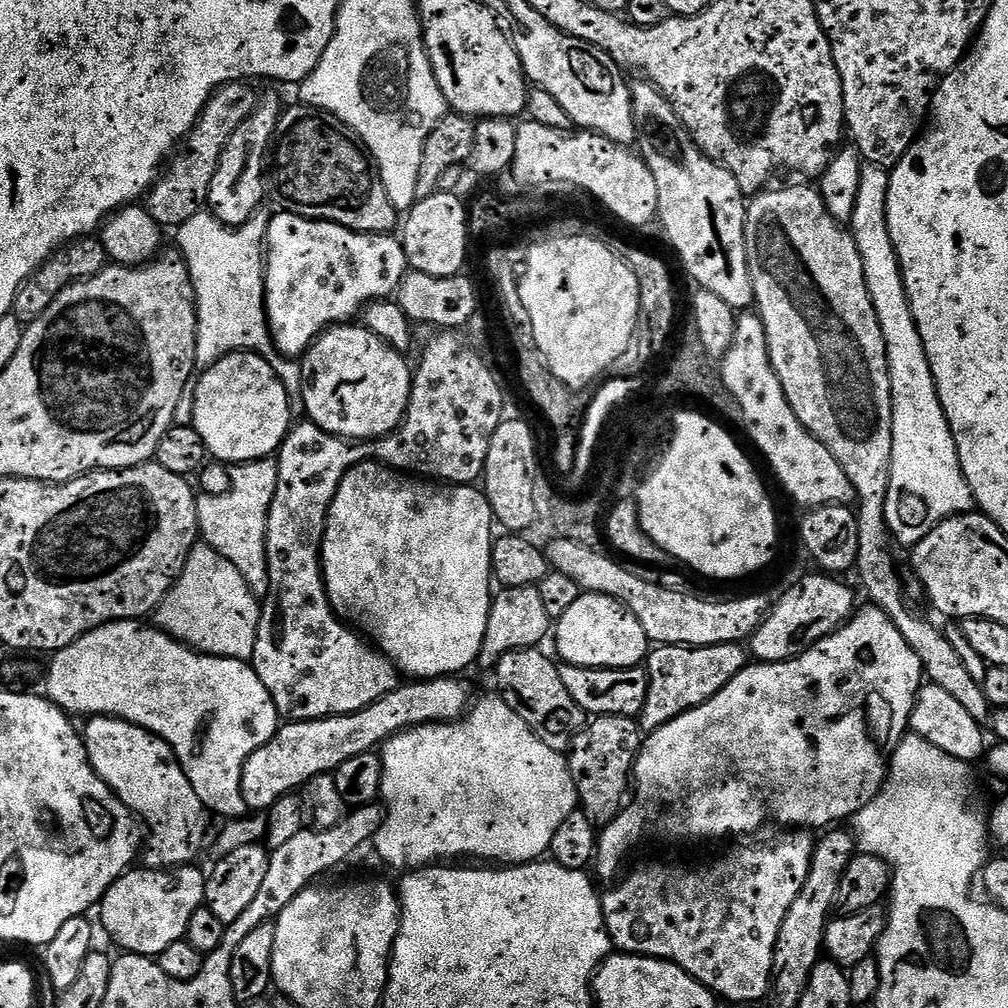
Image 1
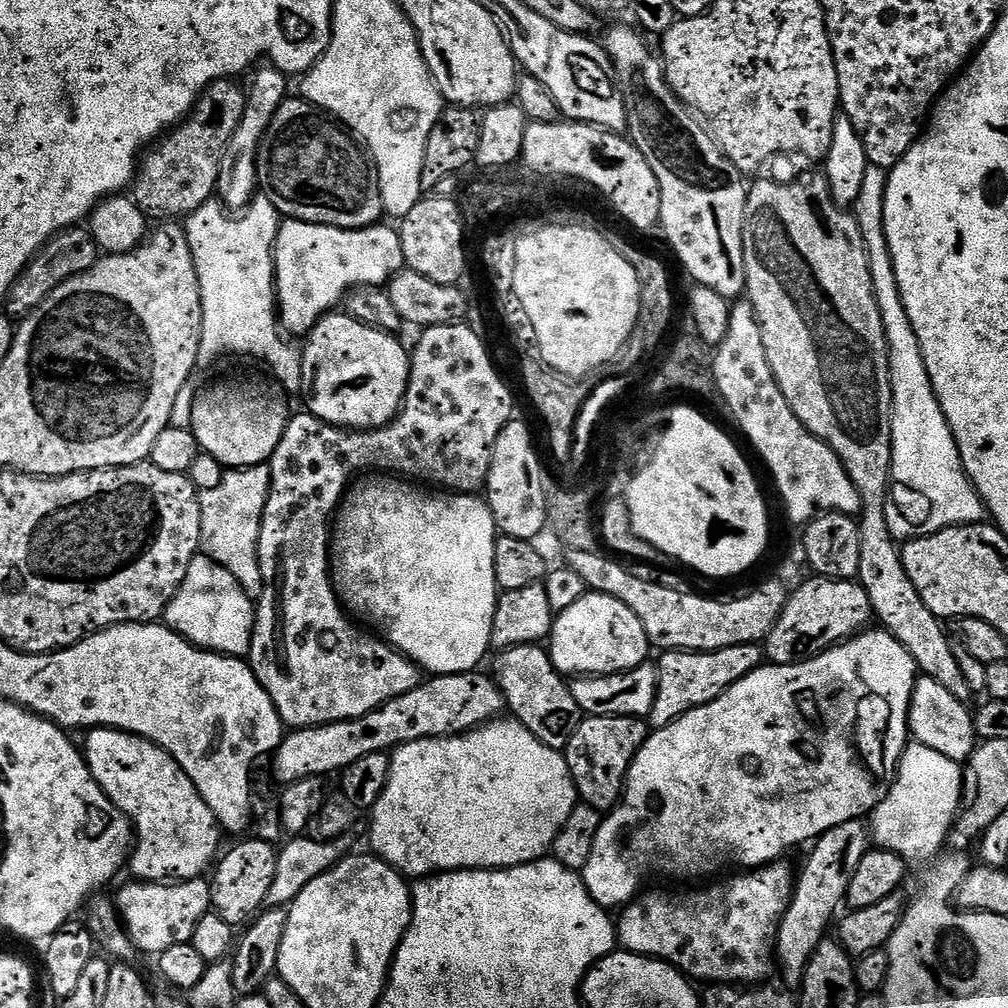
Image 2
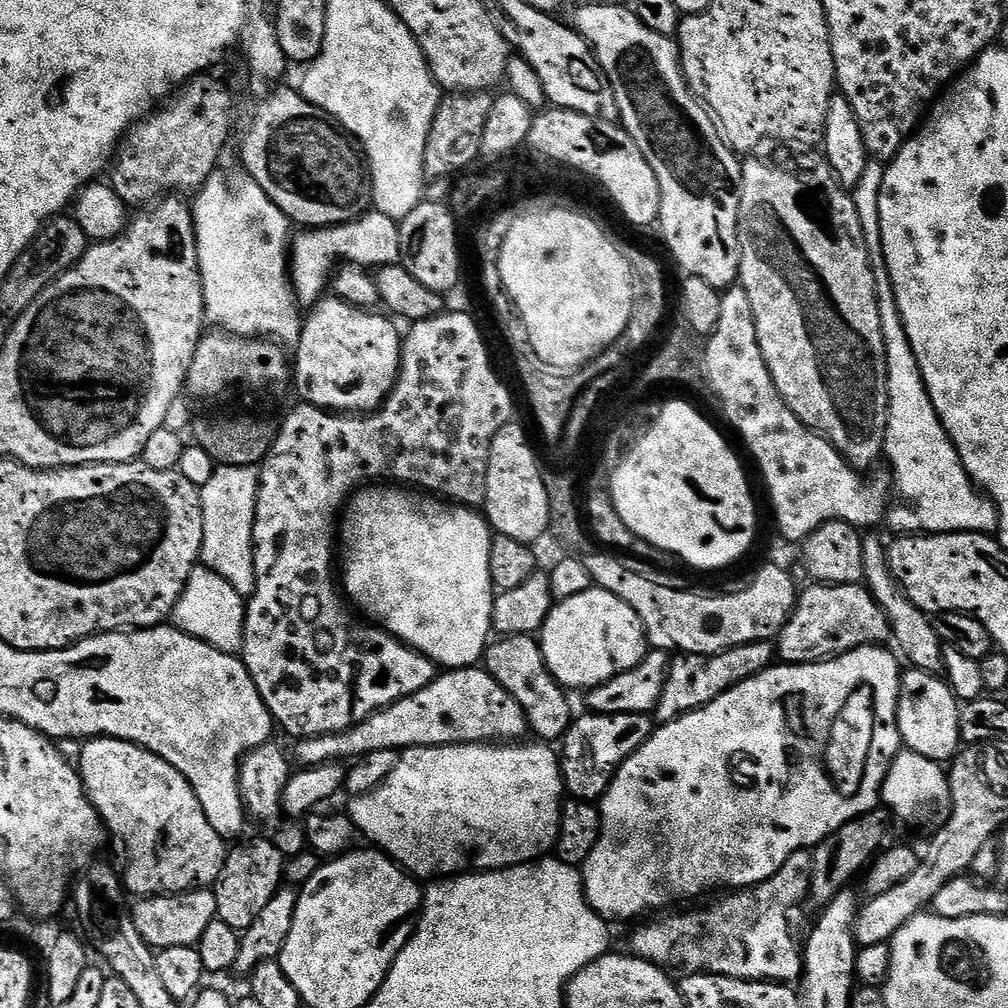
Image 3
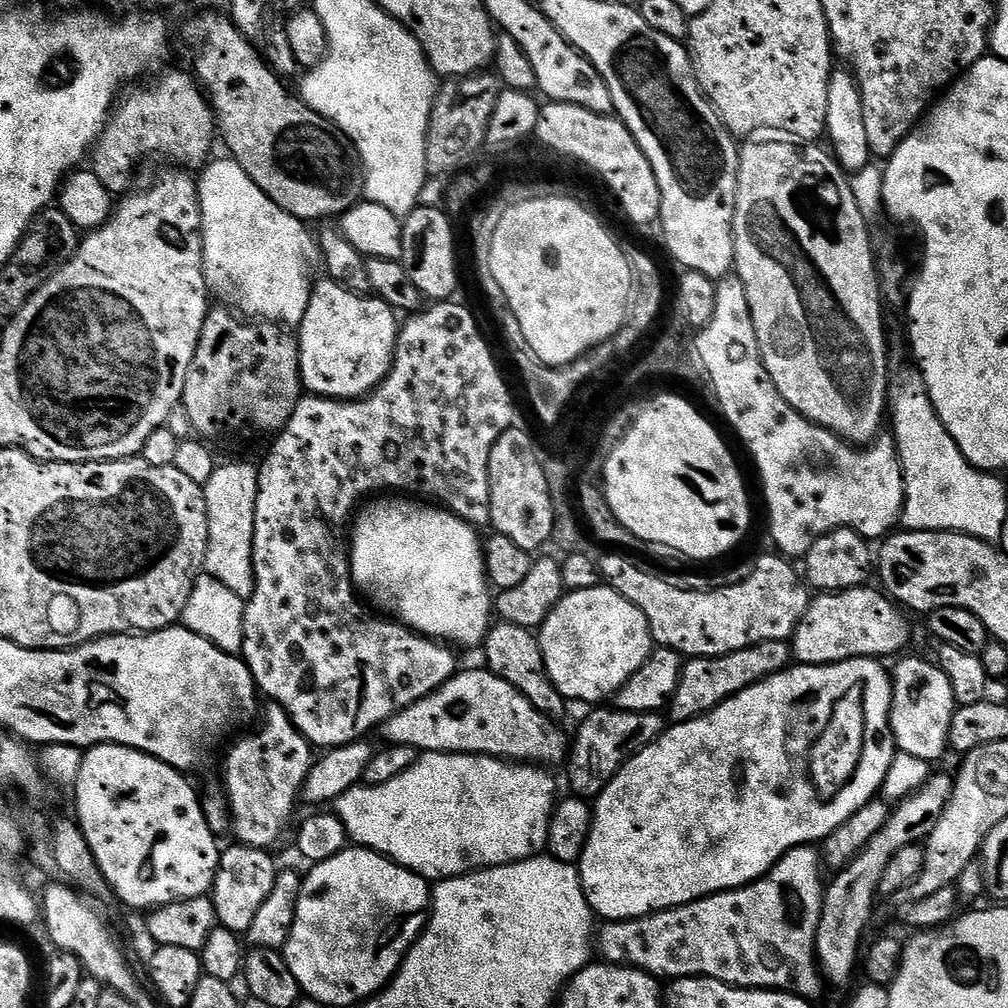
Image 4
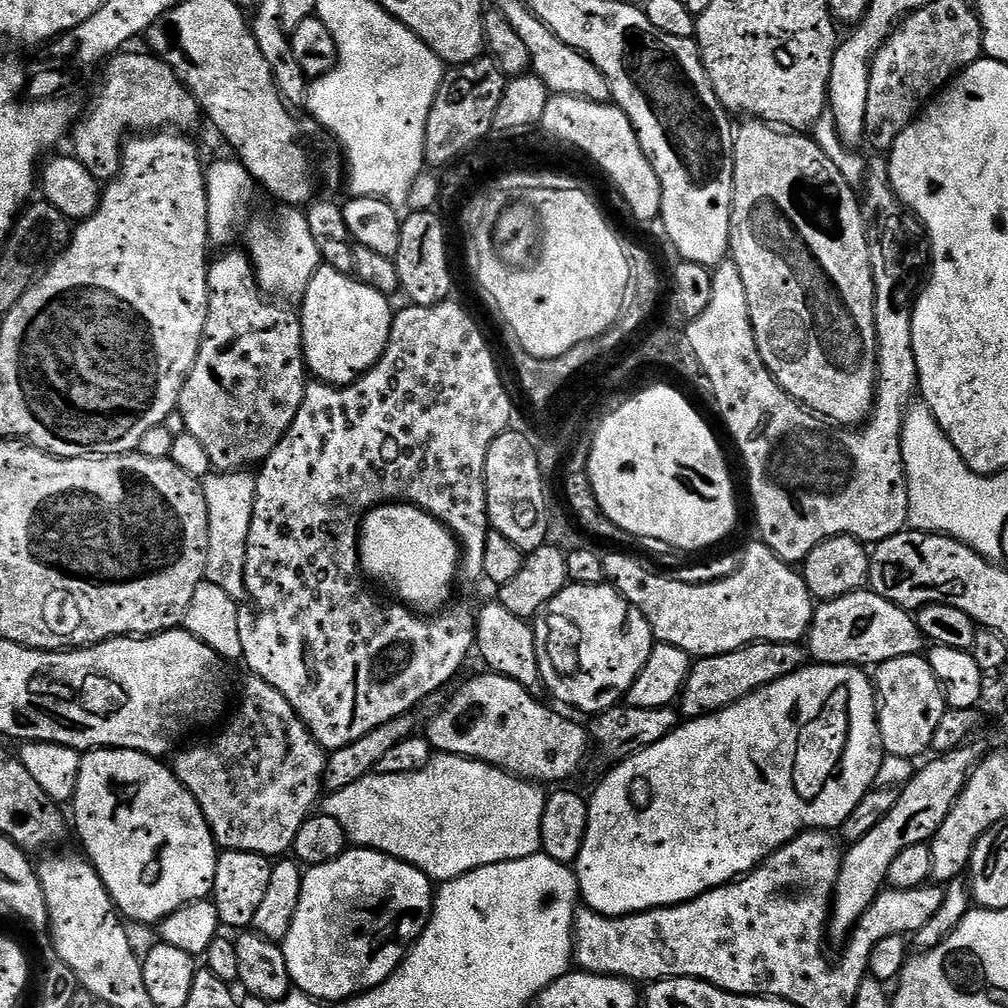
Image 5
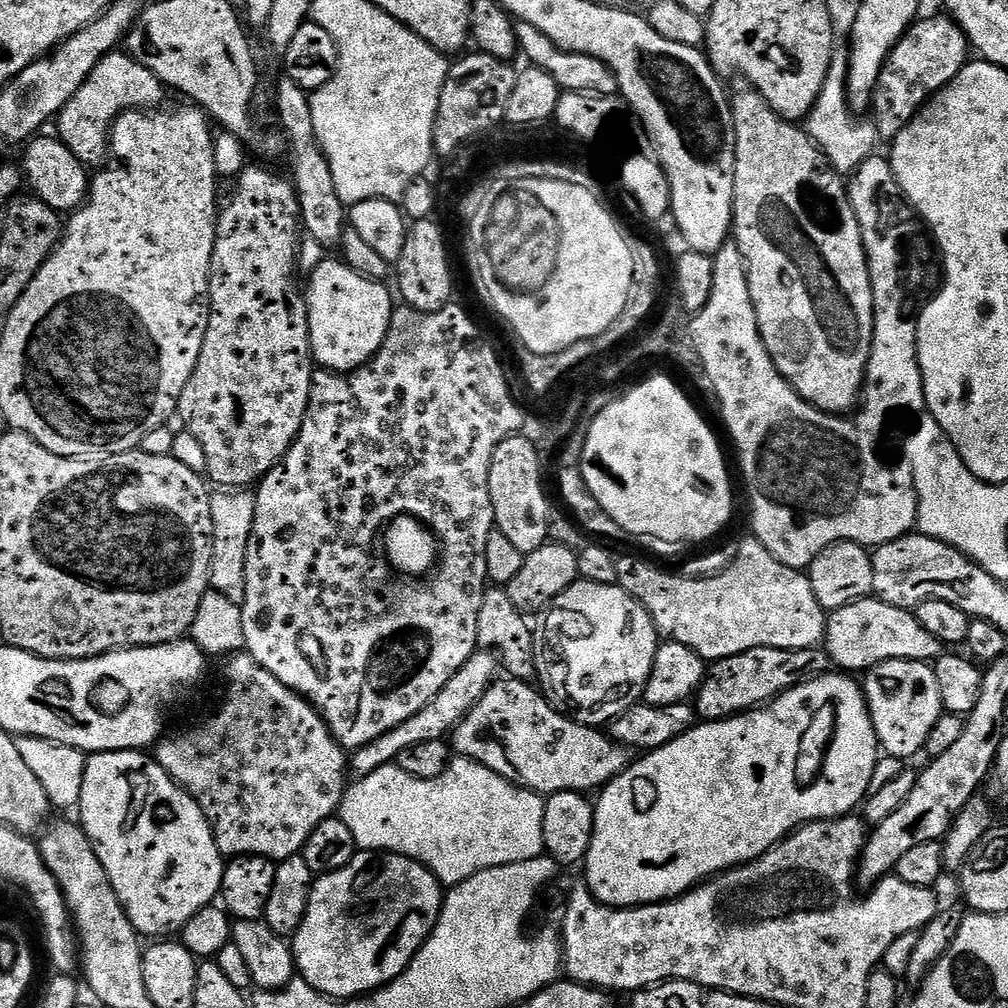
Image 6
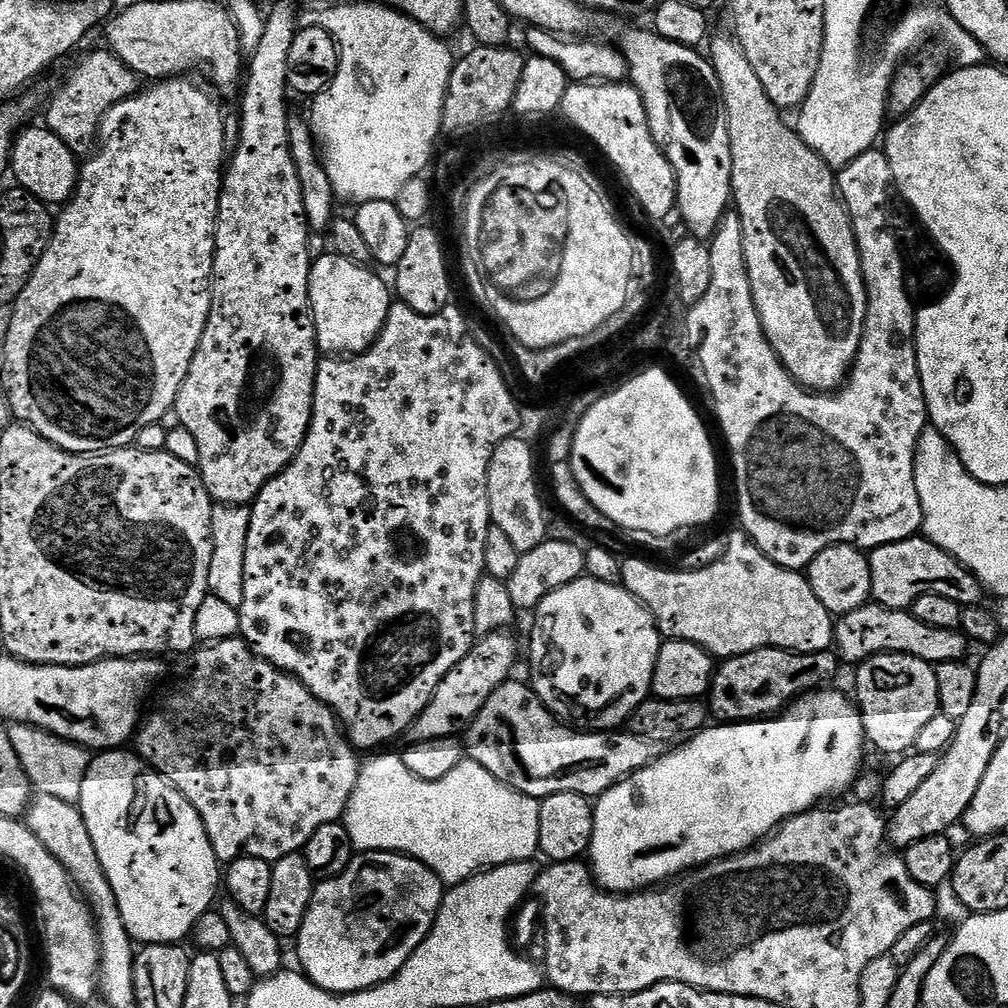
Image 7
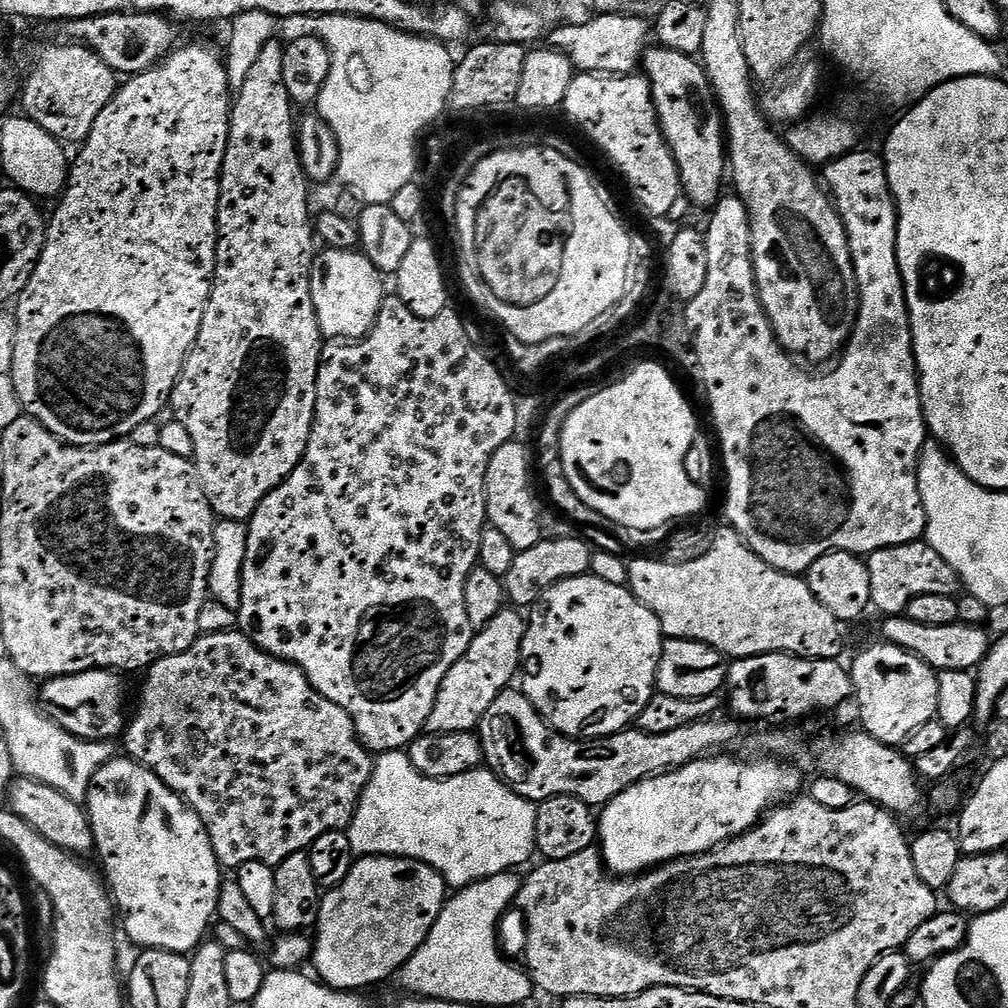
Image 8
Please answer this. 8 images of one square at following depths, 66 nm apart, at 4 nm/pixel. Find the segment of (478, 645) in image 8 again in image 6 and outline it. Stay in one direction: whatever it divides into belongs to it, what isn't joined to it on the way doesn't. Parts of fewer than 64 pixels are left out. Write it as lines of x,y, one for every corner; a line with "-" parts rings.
478,650
466,661
462,670
458,670
458,674
454,674
450,682
446,682
446,686
442,686
442,690
438,690
438,694
434,694
434,698
426,702
422,710
418,710
418,714
414,714
414,718
406,718
406,722
394,726
394,730
386,730
386,734
374,738
374,742
355,749
350,756
351,775
354,774
353,777
356,778
369,776
374,774
374,770
393,763
398,758
398,754
402,754
402,750
410,750
410,746
422,746
422,742
445,739
460,725
462,718
466,718
466,714
480,701
482,694
486,694
486,690
496,683
497,679
496,653

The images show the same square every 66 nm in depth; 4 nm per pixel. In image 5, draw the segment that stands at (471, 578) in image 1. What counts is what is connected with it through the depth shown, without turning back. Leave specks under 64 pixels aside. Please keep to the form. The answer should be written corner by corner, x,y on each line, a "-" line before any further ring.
389,502
373,508
364,517
360,528
360,567
369,581
377,580
384,588
393,592
399,603
420,614
436,614
445,607
444,603
452,596
452,583
460,572
459,543
442,521
434,519
412,504

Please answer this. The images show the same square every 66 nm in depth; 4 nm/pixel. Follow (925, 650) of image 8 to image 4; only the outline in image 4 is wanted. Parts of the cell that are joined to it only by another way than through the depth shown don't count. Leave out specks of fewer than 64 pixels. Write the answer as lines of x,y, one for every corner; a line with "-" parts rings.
872,586
813,595
790,641
792,660
797,665
837,664
863,656
892,656
908,644
908,624
903,614
883,591
875,592

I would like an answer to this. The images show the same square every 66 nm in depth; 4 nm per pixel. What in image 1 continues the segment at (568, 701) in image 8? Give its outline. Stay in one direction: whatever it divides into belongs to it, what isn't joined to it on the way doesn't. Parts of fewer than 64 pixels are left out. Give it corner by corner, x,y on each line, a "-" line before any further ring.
584,592
566,614
554,624
554,640
560,651
559,659
565,664
576,664
579,668
635,668
645,663
650,651
650,641
646,630
642,630
642,622
634,618
624,605
614,598
603,596
597,592

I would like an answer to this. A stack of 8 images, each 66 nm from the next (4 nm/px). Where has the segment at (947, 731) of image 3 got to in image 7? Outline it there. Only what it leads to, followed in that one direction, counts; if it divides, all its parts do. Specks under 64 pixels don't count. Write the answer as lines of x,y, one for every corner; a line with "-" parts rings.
893,652
871,656
855,672
854,700
864,723
867,743
893,758
911,753
918,742
918,733
940,712
935,667
913,656

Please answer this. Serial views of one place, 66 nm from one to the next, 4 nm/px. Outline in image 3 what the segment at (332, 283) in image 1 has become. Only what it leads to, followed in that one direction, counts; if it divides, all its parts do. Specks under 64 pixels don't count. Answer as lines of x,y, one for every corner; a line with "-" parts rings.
375,210
368,211
366,215
359,216
349,224
334,224
301,233
290,244
292,288
296,291
296,300
301,306
311,306
325,299
330,281
341,262
369,270
401,263
400,225
397,221
386,218
386,214

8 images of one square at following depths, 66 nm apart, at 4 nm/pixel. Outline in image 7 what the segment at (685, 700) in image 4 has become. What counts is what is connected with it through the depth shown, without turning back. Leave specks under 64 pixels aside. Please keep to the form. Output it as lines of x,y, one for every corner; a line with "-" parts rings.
759,648
741,656
732,656
723,661
712,677
712,686
706,693
709,713
720,722
743,722
746,720
763,720
784,711
799,696
807,696
825,687
827,680
836,676
838,656
835,651
797,652
787,648

